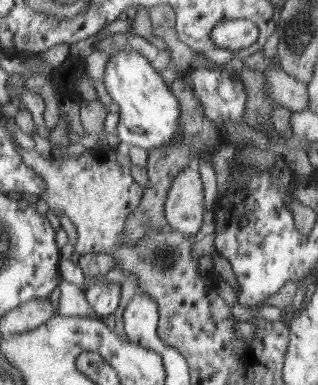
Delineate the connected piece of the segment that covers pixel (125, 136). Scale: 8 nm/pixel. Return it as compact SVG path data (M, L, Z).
M122 50L112 54L106 63L104 85L113 102L120 106L118 139L122 148L142 147L151 152L154 148L170 145L178 139L182 129L182 107L162 76L148 59L136 50Z

